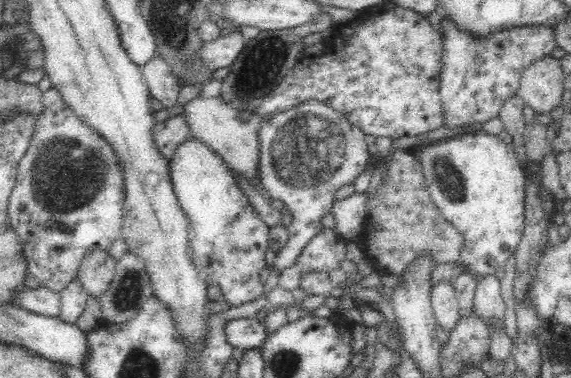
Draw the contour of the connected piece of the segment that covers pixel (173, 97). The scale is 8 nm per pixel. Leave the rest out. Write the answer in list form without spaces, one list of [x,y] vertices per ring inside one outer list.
[[[155,55],[145,65],[140,66],[140,72],[148,90],[161,103],[163,109],[171,109],[180,105],[179,89],[175,74],[169,64],[159,55]]]

